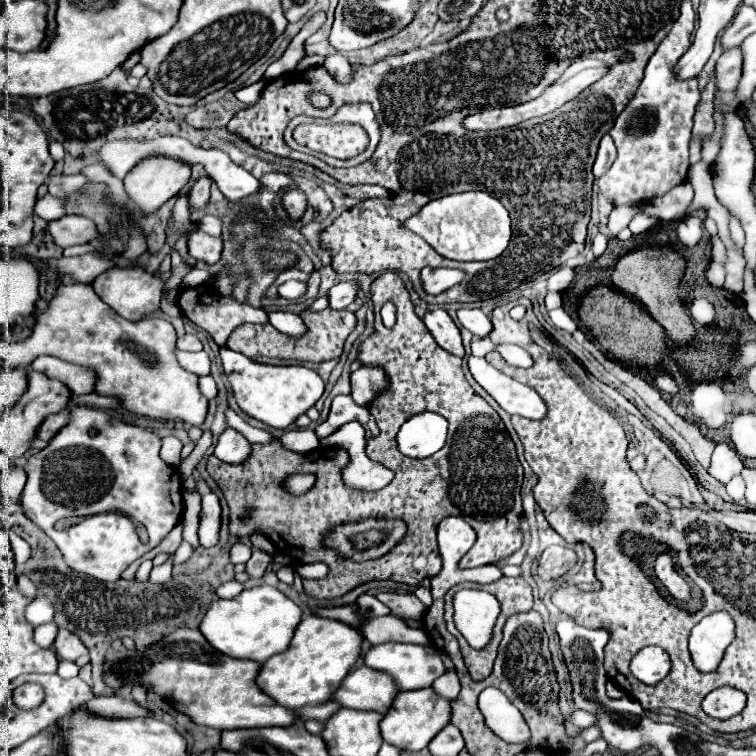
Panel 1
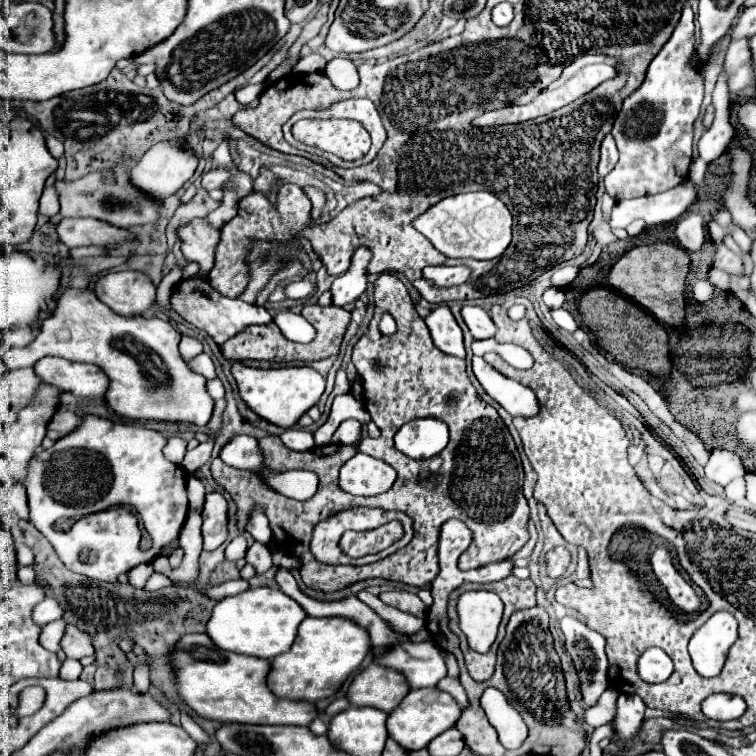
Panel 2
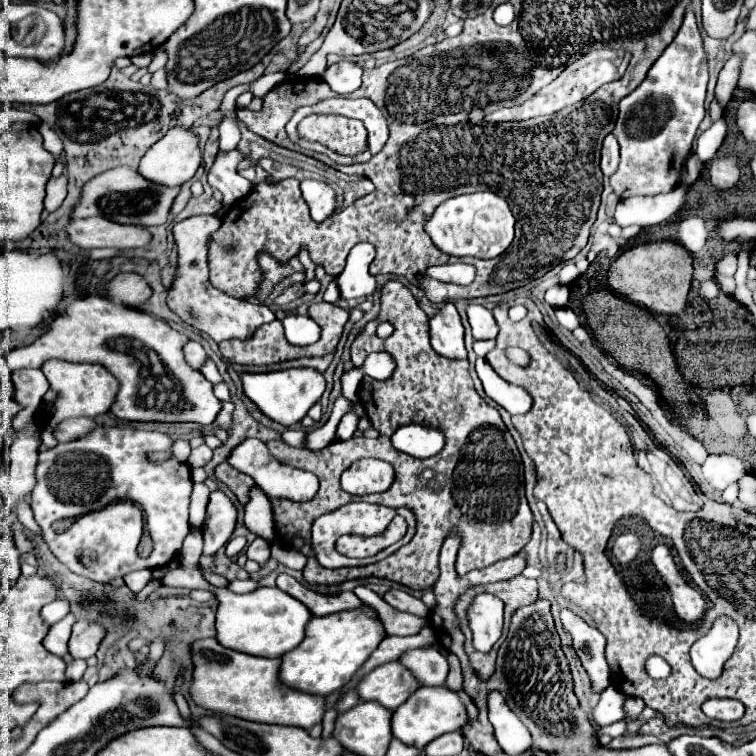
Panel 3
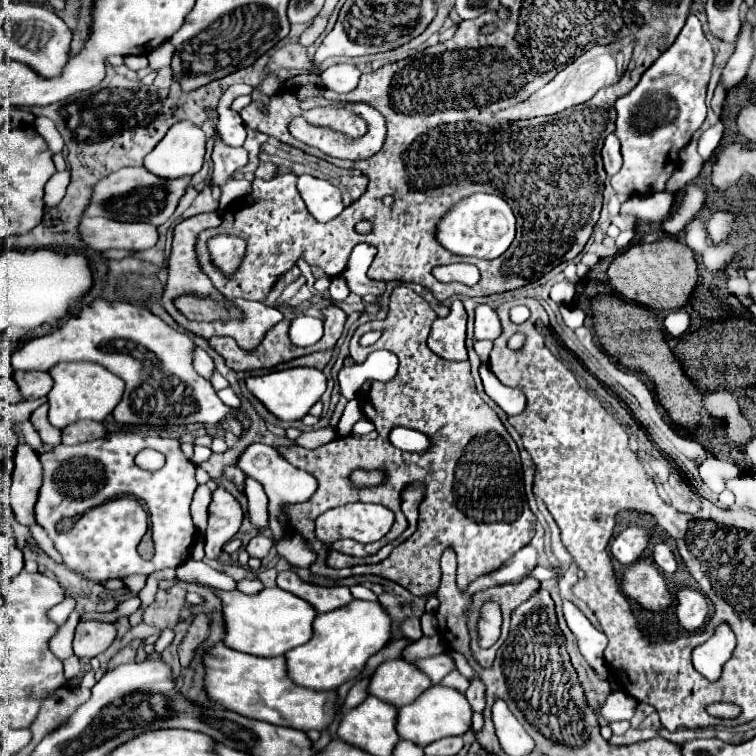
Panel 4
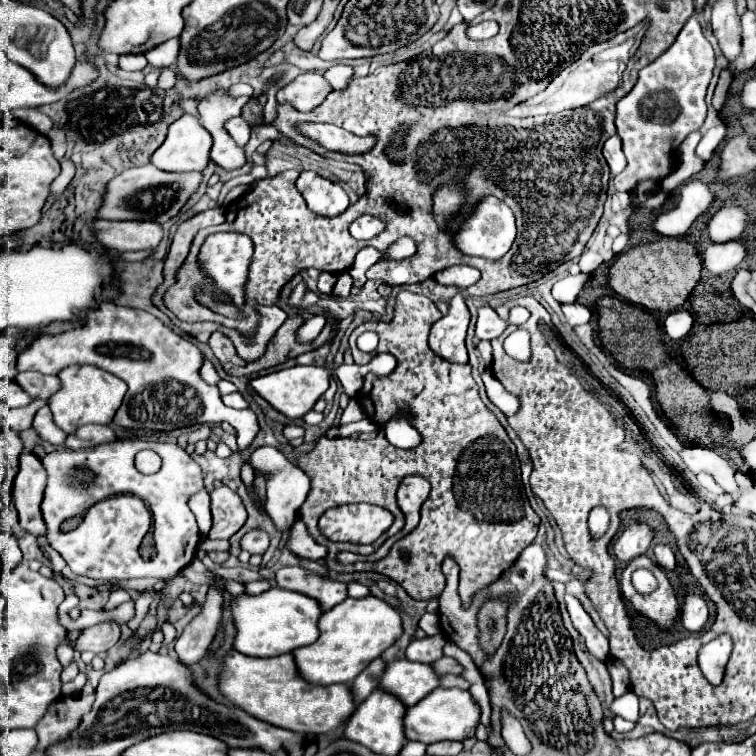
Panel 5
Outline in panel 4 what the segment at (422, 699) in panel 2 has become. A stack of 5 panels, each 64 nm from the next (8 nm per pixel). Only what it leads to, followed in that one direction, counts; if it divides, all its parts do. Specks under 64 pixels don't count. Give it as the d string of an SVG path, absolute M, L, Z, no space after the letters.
M430 686L422 692L412 704L406 704L398 710L396 732L402 740L410 740L416 746L428 746L444 736L462 736L472 726L472 708L464 694L446 686Z

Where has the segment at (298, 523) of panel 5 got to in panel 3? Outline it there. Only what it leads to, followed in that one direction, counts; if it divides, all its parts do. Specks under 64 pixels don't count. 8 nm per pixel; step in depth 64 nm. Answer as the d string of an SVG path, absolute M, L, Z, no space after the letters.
M272 544L272 558L278 564L284 564L286 568L294 568L294 570L302 570L306 564L306 556L296 552L296 550L284 550L278 544Z

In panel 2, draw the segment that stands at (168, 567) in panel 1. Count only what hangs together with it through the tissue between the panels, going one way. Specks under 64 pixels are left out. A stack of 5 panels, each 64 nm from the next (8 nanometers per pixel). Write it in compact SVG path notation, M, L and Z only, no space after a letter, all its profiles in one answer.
M154 572L146 582L144 589L152 592L154 590L156 591L170 585L172 585L172 582L168 577L163 574Z

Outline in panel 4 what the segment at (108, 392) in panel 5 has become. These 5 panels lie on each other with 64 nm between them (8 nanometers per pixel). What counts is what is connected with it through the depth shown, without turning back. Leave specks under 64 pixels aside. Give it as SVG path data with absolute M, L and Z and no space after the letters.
M60 362L48 370L48 374L54 380L54 386L48 394L48 404L50 404L48 420L56 428L64 428L76 420L104 420L122 398L124 382L118 376L114 376L100 364L92 366L90 362L78 362L78 364L84 366L70 366L68 362Z

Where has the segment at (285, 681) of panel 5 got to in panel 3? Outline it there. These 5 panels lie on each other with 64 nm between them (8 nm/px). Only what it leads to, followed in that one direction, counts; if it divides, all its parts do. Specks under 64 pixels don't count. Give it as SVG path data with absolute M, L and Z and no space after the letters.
M214 638L194 640L190 648L192 648L192 664L194 664L190 698L200 708L220 716L228 714L250 722L284 724L284 726L298 726L306 730L322 722L322 714L324 714L322 696L302 694L284 686L280 688L280 682L276 678L276 672L280 668L278 658L258 658L236 650L228 650L220 646Z

